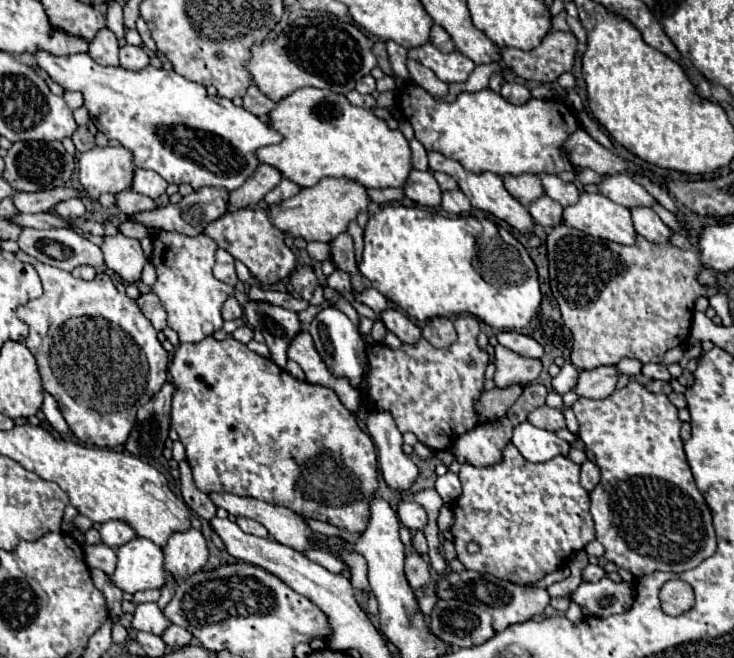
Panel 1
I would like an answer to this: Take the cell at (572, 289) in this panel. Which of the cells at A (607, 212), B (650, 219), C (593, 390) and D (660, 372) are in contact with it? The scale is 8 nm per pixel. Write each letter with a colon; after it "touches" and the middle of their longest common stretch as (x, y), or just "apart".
A: touches (599, 237)
B: touches (650, 240)
C: touches (597, 366)
D: touches (653, 362)

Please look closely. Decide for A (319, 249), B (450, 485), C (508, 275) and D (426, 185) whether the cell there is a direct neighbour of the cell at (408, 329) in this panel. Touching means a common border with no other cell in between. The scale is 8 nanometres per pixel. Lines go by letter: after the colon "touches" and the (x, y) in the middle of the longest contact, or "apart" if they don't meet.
A: apart
B: apart
C: touches (413, 320)
D: apart

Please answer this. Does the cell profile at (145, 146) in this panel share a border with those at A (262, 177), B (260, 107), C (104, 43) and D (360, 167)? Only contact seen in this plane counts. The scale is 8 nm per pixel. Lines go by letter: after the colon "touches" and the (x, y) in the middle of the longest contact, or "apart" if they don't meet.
A: touches (245, 179)
B: touches (249, 111)
C: touches (100, 64)
D: touches (270, 144)

